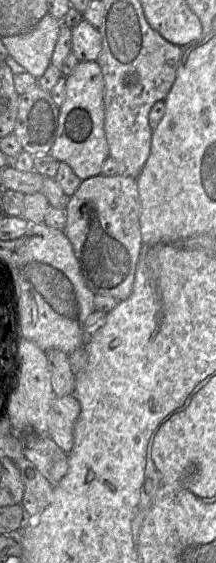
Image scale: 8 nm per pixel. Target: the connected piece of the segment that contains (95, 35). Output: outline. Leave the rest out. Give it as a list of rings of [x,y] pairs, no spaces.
[[[82,19],[71,29],[72,52],[79,62],[96,61],[102,48],[98,28]]]

